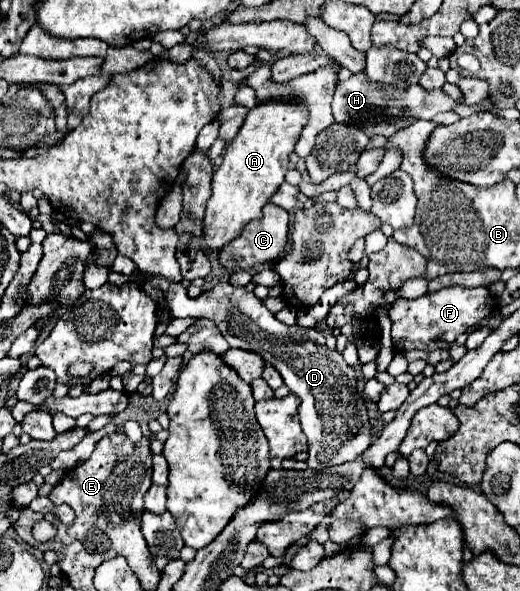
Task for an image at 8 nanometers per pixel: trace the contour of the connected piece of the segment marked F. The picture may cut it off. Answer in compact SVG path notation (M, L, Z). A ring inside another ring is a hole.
M442 288L432 294L424 294L414 300L398 298L388 316L392 320L392 342L396 352L408 350L436 350L436 340L452 344L458 334L466 332L470 326L492 314L492 294L488 288Z

